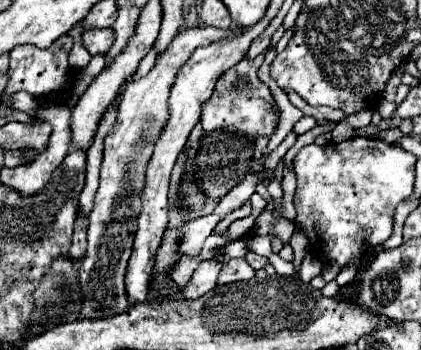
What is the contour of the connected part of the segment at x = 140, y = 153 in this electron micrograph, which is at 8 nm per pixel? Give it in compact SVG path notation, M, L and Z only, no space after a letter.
M192 27L182 29L176 39L168 45L168 51L164 55L158 55L156 65L152 71L142 77L134 79L132 87L124 91L124 99L120 101L120 111L116 115L116 127L108 133L108 139L104 139L104 161L100 171L100 187L94 197L94 207L90 213L90 227L88 227L88 253L86 259L80 263L80 285L84 291L84 303L82 303L82 317L84 319L102 319L112 317L128 309L126 289L124 289L124 271L132 253L132 243L136 235L136 219L140 215L140 191L144 191L144 167L148 165L148 159L152 157L152 147L156 143L156 135L164 129L164 123L168 123L168 91L172 89L172 79L176 79L176 71L184 65L184 59L192 55L196 47L206 47L222 37L226 37L230 29L216 29L216 27Z

